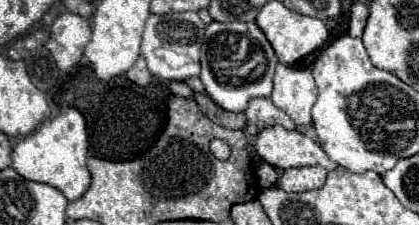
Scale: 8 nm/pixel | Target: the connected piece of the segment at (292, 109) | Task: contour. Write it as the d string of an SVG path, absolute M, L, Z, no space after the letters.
M279 63L276 66L276 74L274 74L274 90L272 90L272 102L282 108L290 118L292 122L296 124L296 130L299 127L306 127L312 125L314 131L316 132L312 116L310 116L310 110L316 102L316 84L314 84L314 76L312 78L313 64L302 68L292 68L290 65Z

